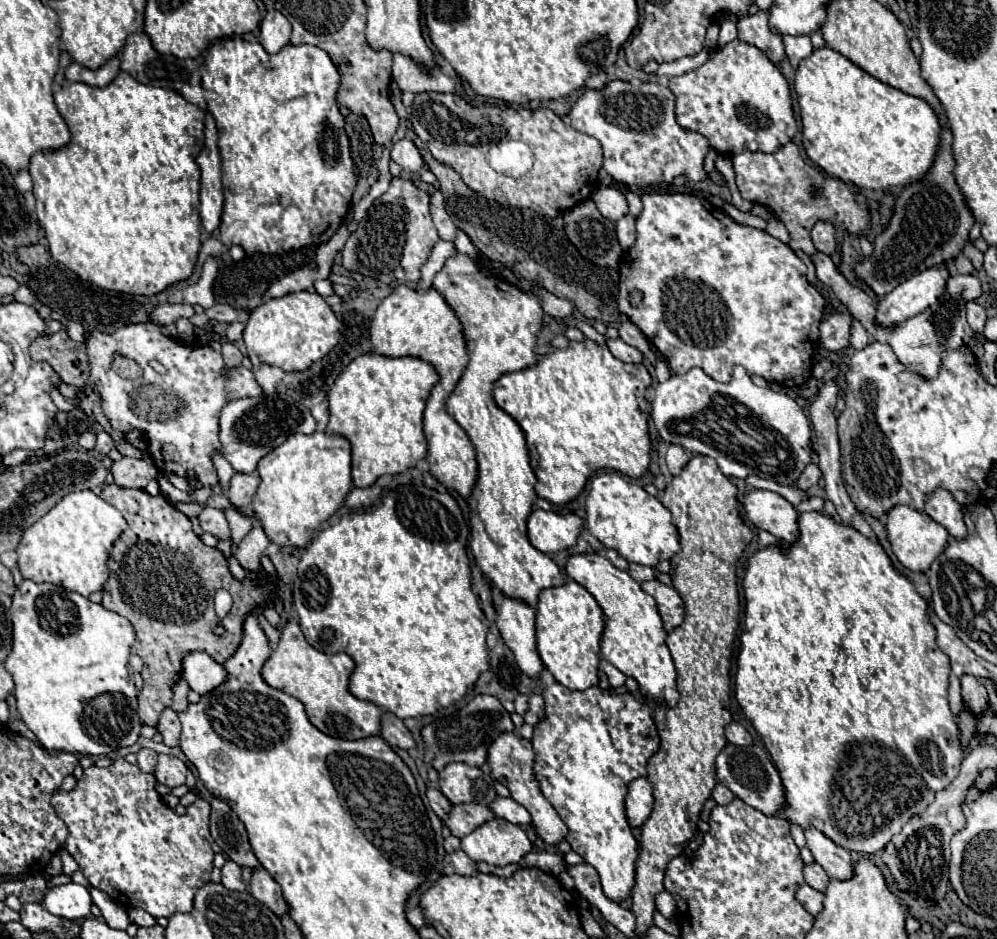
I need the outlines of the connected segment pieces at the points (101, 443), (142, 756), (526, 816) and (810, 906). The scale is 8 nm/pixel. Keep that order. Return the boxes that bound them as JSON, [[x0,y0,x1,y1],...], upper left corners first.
[[95,432,115,454],[137,748,157,772],[490,797,531,825],[795,884,825,916]]

